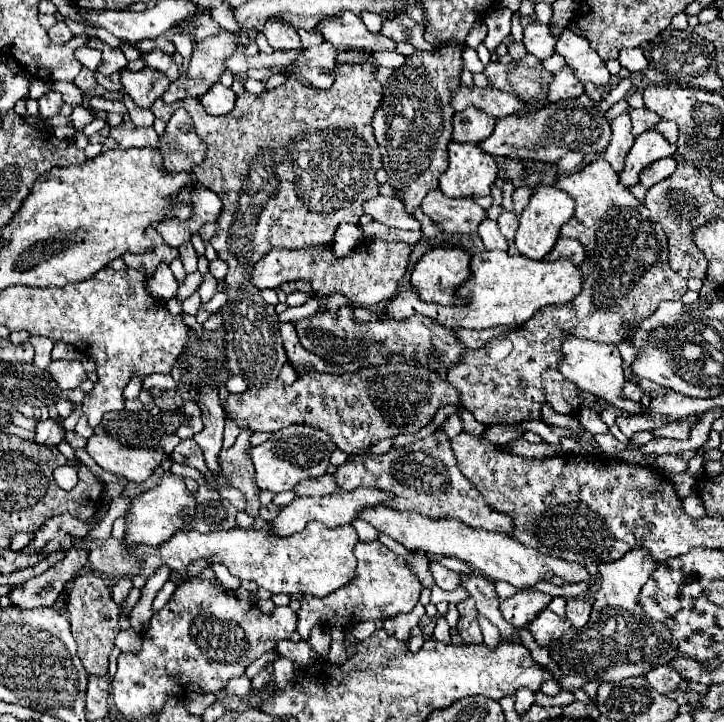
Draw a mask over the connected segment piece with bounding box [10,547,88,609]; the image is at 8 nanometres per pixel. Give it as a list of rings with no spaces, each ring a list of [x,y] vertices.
[[[68,549],[66,557],[58,561],[54,567],[44,571],[42,575],[26,581],[24,585],[12,587],[12,599],[16,607],[34,609],[34,607],[52,607],[58,595],[64,589],[64,583],[74,579],[86,565],[88,553],[82,549]]]

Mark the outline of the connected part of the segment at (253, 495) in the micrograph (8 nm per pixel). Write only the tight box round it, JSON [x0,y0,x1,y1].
[220,429,262,517]

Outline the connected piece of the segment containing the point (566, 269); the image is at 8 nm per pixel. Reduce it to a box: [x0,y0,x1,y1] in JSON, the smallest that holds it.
[386,251,582,329]

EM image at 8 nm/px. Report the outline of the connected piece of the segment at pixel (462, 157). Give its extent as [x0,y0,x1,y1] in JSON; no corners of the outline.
[440,141,498,197]

